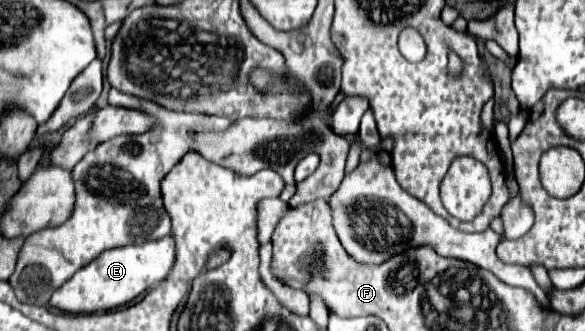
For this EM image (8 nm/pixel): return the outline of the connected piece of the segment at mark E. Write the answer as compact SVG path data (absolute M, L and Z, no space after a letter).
M171 234L163 236L161 240L105 250L93 262L77 270L73 278L65 282L65 286L57 288L49 304L73 314L115 310L123 304L129 304L137 296L141 296L145 290L157 288L157 284L161 284L167 278L169 270L173 268L173 260L175 260L175 246L173 246Z

